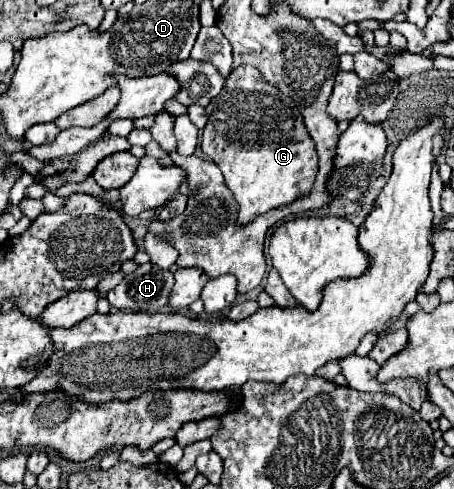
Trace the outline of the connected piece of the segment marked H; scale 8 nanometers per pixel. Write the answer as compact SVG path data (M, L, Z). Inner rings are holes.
M140 264L132 274L112 288L106 298L110 306L128 312L158 312L168 304L174 276L156 264Z

